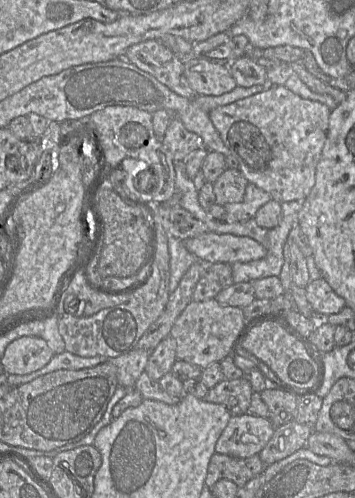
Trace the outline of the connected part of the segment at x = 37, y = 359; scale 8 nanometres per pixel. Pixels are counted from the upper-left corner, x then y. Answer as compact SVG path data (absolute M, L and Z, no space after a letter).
M22 336L7 345L1 364L7 374L26 375L43 368L54 355L43 339Z

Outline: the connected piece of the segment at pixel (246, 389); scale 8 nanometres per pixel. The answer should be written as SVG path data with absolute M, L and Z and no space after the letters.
M246 378L224 379L208 390L205 400L227 407L231 415L248 413L253 394L250 381Z

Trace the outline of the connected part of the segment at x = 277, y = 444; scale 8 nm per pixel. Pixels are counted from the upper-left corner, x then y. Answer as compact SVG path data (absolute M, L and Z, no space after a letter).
M295 420L275 428L266 446L258 454L270 465L305 447L309 436L315 431L315 424L301 424Z

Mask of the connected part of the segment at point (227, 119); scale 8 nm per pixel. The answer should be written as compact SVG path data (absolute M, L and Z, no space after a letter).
M284 85L268 89L213 109L209 117L225 146L239 163L239 170L252 183L264 190L272 199L282 203L304 201L315 183L316 166L326 142L331 110L324 104L304 99Z

